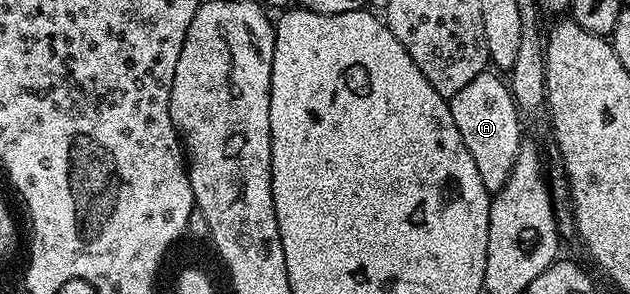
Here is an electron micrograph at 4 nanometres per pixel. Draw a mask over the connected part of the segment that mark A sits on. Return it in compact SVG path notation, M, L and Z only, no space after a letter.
M494 71L476 75L472 83L466 84L461 91L456 91L456 95L448 98L452 120L460 131L460 139L464 139L464 147L468 147L472 154L476 171L480 171L480 180L491 195L498 193L504 183L508 183L516 155L524 144L520 110L509 84L497 76L501 77Z

